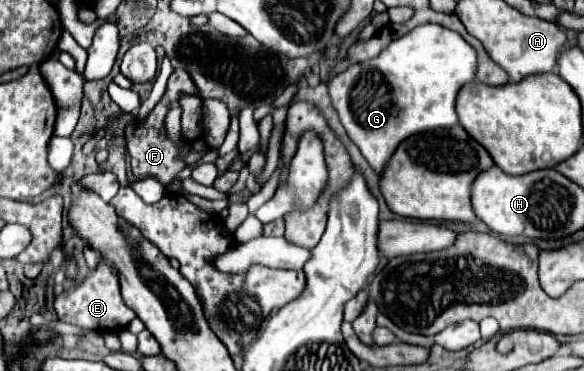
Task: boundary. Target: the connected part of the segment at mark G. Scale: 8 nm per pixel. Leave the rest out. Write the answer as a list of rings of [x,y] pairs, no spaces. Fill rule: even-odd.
[[[420,25],[404,37],[394,39],[378,57],[350,65],[344,73],[338,73],[328,83],[328,89],[332,105],[336,107],[348,137],[360,147],[362,155],[380,177],[388,167],[392,153],[396,151],[396,145],[400,145],[400,141],[408,139],[412,133],[458,125],[458,115],[454,109],[456,97],[466,83],[476,79],[476,69],[478,57],[474,47],[468,45],[456,31],[448,31],[440,25]]]

